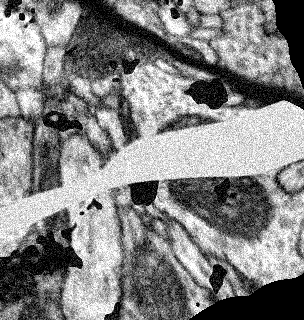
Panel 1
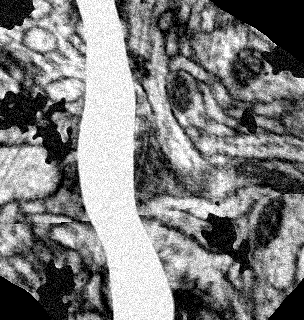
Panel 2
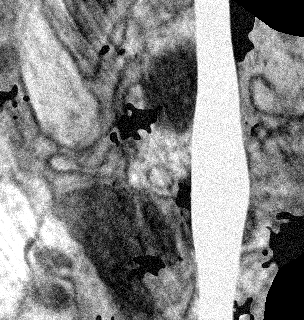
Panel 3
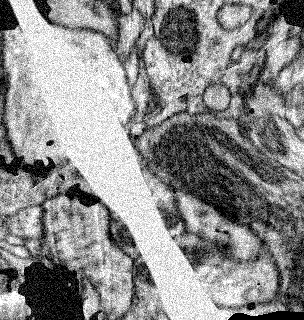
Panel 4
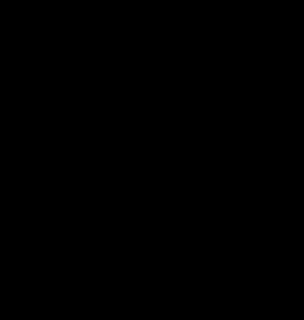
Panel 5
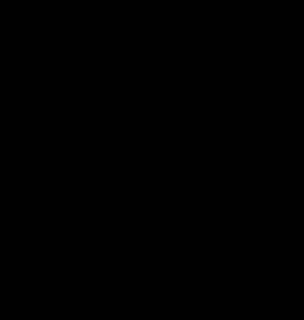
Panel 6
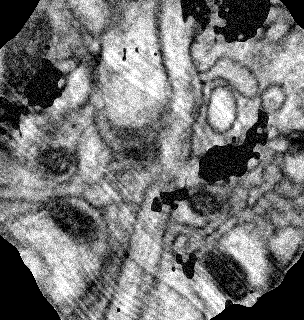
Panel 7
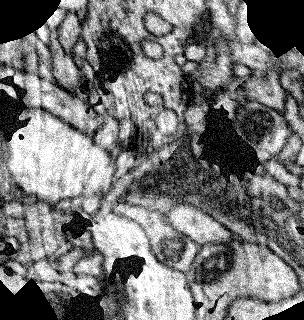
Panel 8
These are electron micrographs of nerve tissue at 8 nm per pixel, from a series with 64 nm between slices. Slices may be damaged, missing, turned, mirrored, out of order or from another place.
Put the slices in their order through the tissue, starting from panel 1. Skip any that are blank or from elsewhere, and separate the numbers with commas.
1, 3, 4, 8, 2, 7

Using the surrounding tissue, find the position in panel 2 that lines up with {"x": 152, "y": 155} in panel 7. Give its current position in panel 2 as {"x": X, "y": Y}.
{"x": 157, "y": 152}

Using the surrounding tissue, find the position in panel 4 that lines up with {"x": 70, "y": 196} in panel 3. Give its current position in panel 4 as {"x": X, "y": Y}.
{"x": 154, "y": 150}

